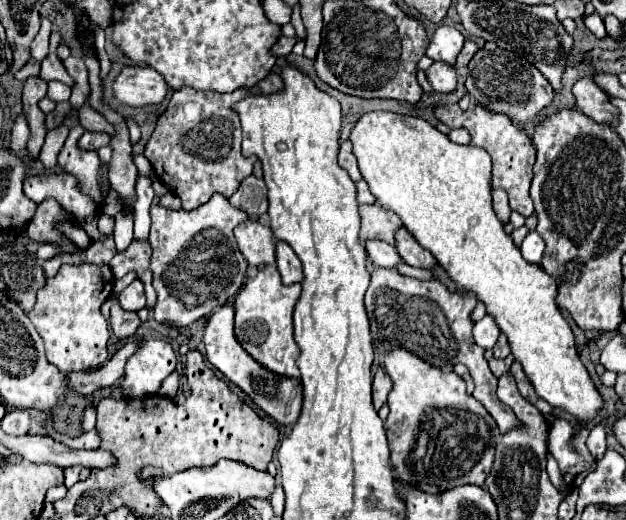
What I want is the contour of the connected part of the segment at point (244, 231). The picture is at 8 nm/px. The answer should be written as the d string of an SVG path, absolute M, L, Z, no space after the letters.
M248 219L234 229L238 249L252 267L274 263L276 241L268 225L262 225L256 219Z

